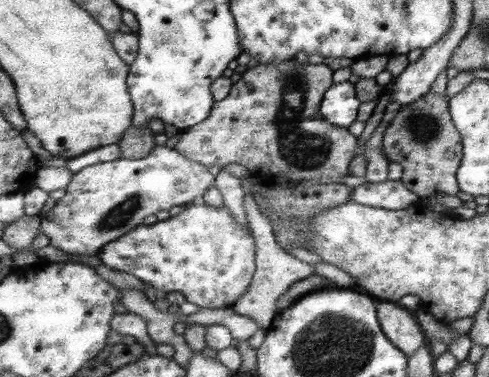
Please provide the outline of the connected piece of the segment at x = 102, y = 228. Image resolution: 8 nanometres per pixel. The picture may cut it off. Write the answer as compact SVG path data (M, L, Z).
M155 144L151 153L143 159L121 158L81 169L71 178L65 195L56 201L55 206L42 219L40 229L49 238L51 247L61 249L69 255L95 257L100 254L104 245L119 240L121 236L143 224L145 218L155 216L163 209L169 210L173 205L191 204L191 201L202 196L215 181L216 177L209 173L205 165L189 161L175 148Z

